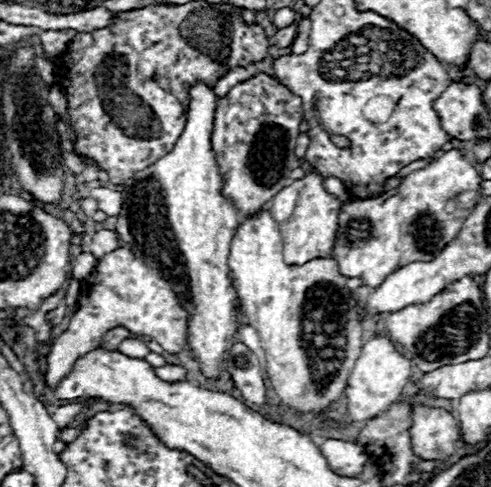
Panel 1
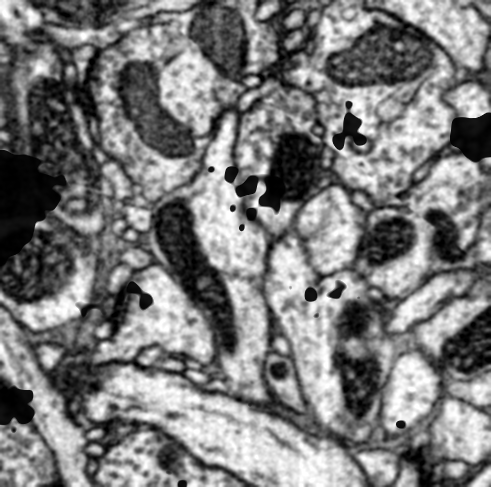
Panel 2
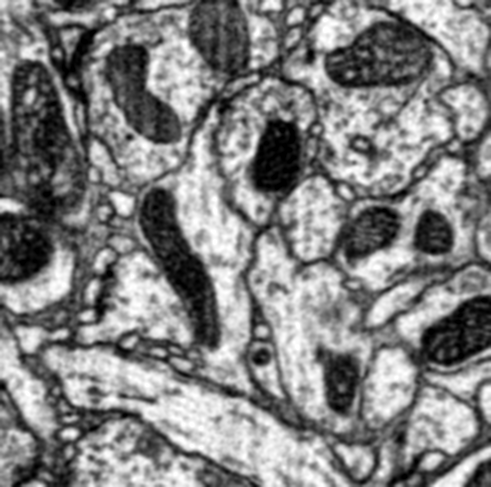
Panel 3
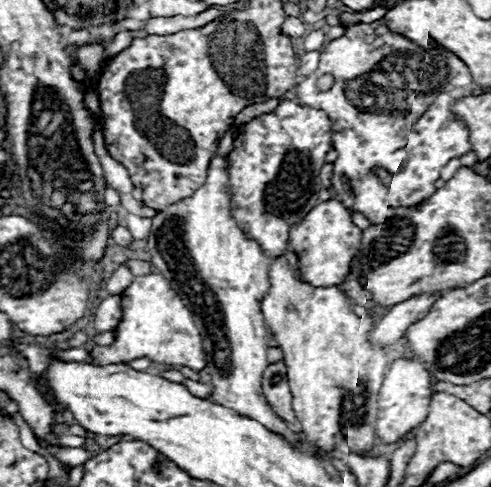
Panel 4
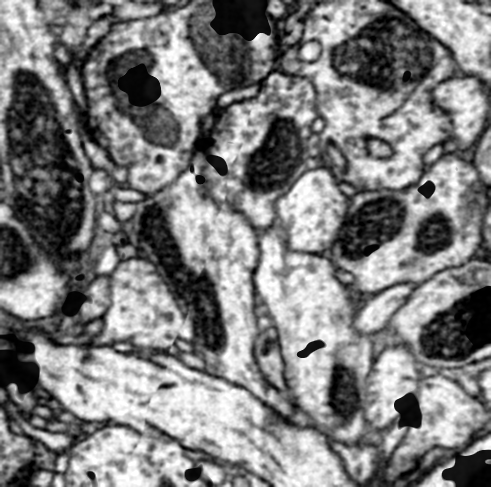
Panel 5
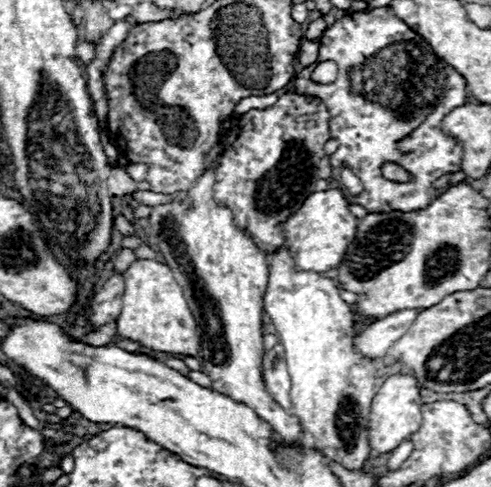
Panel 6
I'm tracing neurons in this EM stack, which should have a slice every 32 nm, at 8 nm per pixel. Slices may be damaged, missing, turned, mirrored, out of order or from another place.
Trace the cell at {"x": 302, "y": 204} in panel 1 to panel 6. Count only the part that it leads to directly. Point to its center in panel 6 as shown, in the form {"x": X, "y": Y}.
{"x": 320, "y": 232}

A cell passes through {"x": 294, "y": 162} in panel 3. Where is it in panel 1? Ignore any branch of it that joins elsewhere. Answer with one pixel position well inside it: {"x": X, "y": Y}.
{"x": 256, "y": 124}

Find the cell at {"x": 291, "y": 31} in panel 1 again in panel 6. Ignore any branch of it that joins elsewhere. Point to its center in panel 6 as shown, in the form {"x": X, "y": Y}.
{"x": 309, "y": 55}

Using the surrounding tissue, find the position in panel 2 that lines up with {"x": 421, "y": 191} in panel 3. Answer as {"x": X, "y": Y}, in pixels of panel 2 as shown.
{"x": 424, "y": 192}

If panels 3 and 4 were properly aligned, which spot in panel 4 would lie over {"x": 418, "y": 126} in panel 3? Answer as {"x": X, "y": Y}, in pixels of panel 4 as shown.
{"x": 436, "y": 136}

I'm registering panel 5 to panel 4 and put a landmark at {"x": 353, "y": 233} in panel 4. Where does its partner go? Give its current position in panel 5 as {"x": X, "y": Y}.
{"x": 341, "y": 201}

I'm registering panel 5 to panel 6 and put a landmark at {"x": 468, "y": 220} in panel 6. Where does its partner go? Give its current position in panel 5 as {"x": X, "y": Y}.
{"x": 457, "y": 196}

